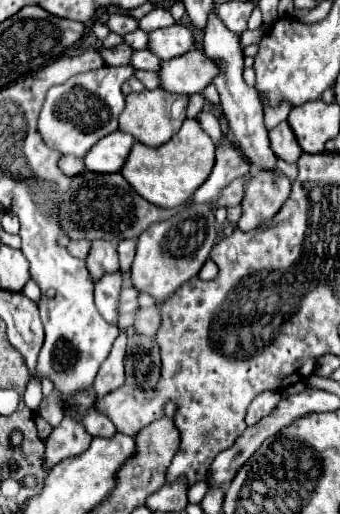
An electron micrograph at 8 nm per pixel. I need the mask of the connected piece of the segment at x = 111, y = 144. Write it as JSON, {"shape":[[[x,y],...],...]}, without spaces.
{"shape":[[[114,131],[112,135],[108,135],[108,139],[100,139],[100,143],[96,143],[92,151],[88,151],[88,155],[84,157],[86,169],[92,173],[118,173],[126,163],[134,143],[136,139],[132,135]]]}

